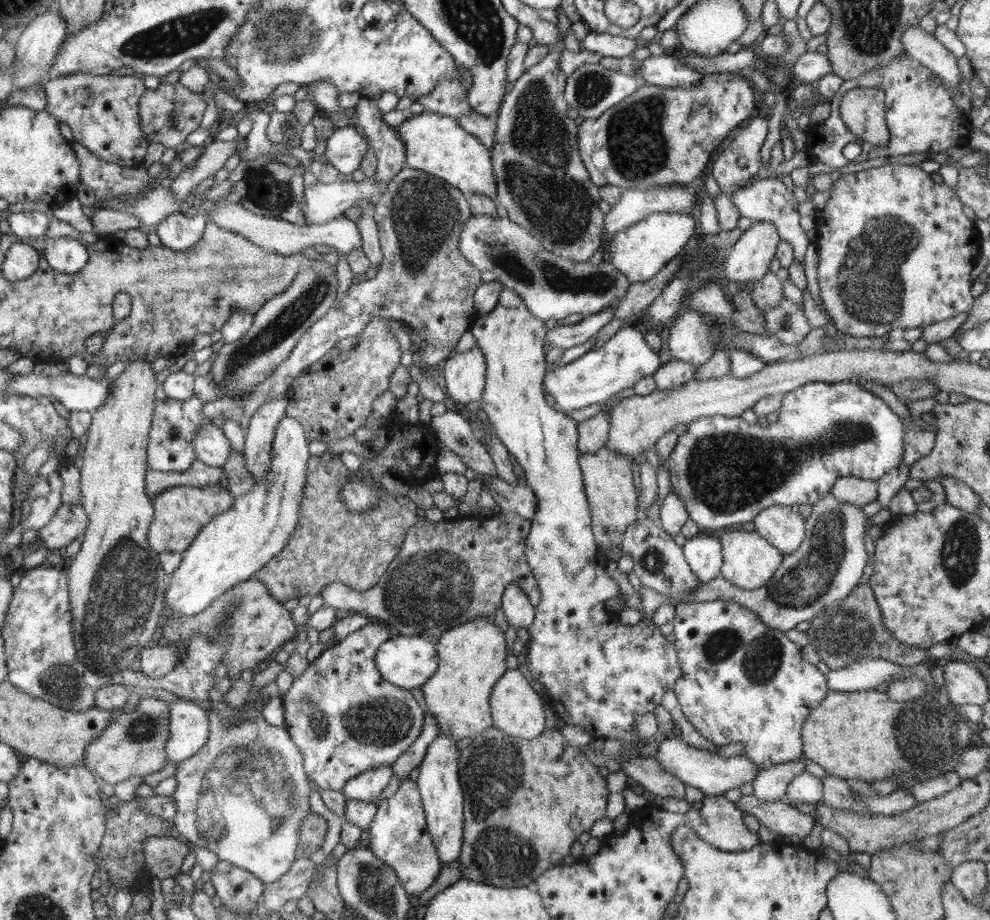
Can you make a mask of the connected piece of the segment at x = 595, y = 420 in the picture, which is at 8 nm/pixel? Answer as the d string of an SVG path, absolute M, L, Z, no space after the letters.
M603 412L579 422L579 453L594 453L602 449L607 444L609 429L609 418Z

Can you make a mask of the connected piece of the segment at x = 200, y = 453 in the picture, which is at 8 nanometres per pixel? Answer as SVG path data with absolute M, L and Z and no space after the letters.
M213 422L204 425L193 443L197 453L196 458L208 466L222 467L233 452L230 440Z

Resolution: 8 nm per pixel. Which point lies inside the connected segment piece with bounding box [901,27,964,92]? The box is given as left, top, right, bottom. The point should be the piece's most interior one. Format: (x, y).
(921, 46)

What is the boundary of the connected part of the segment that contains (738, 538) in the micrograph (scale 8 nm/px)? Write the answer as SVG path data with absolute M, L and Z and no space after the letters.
M727 531L718 538L722 547L721 575L734 586L744 590L756 590L774 576L784 555L756 531Z

